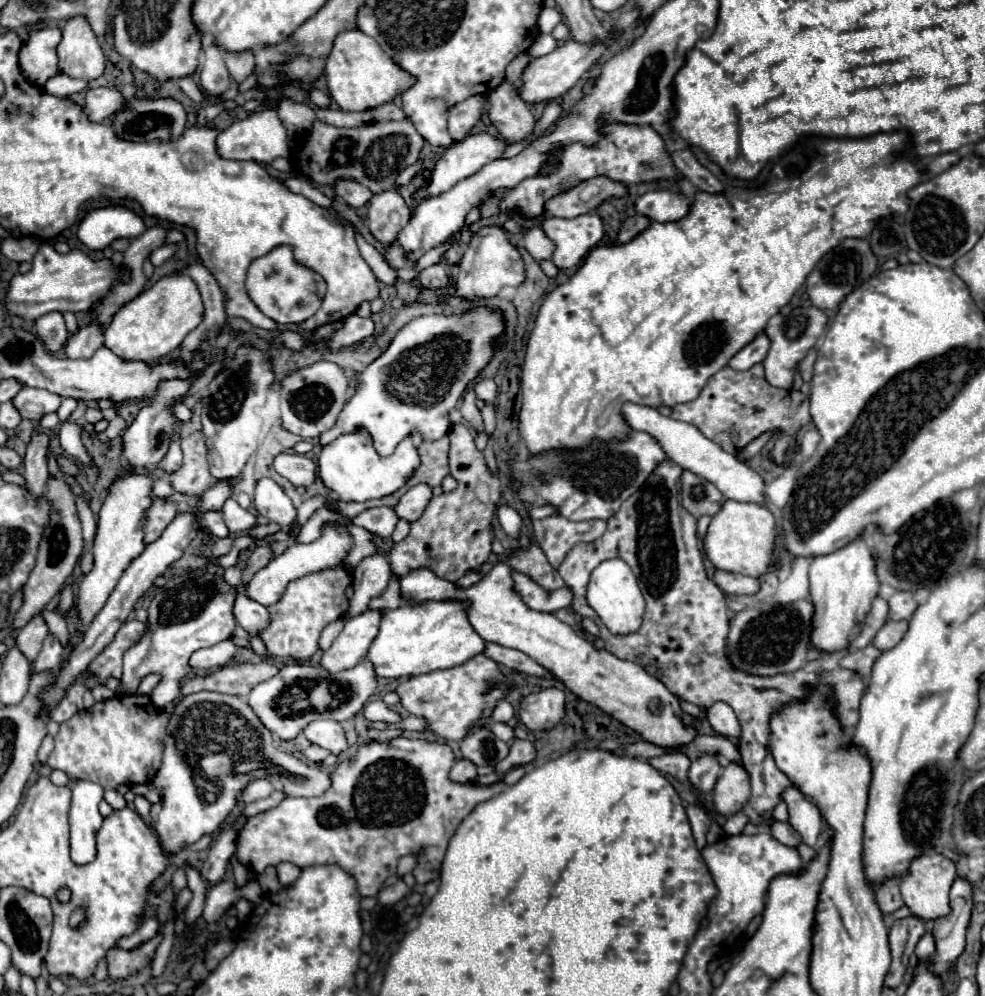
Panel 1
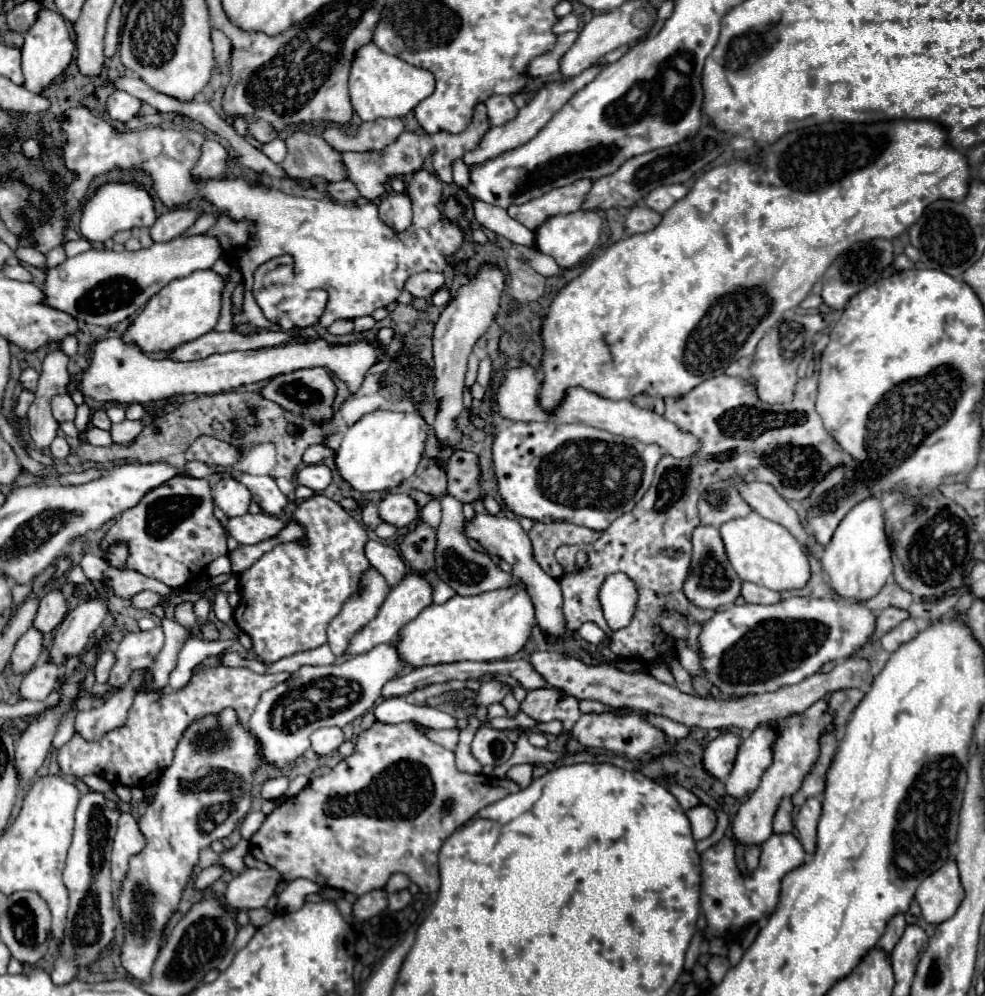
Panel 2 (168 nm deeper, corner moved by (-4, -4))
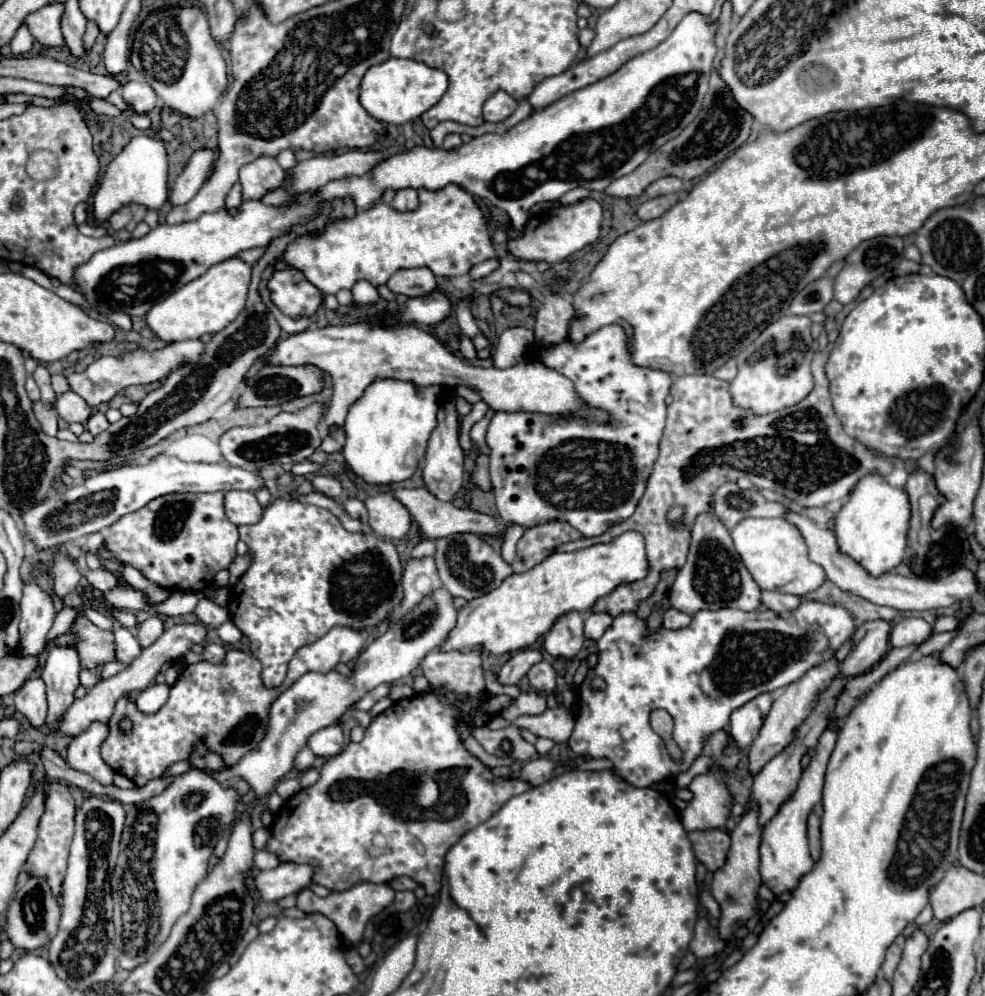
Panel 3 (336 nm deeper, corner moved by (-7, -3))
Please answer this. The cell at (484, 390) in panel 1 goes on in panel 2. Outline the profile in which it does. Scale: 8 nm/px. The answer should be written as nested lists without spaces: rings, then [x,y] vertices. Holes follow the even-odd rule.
[[[484,357],[480,361],[480,369],[478,369],[478,383],[482,387],[490,385],[490,373],[492,373],[492,361],[490,361],[490,357]]]

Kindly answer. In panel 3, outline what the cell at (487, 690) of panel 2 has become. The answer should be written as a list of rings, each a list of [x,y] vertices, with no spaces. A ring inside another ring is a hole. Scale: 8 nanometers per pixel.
[[[521,650],[517,652],[499,672],[497,682],[499,684],[519,684],[519,680],[527,674],[527,670],[541,660],[541,654],[537,650]]]

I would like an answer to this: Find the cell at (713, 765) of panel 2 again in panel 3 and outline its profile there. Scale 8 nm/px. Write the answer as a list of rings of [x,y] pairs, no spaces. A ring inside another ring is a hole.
[[[771,694],[757,696],[755,700],[747,702],[743,708],[737,708],[731,714],[729,722],[729,738],[739,750],[747,750],[753,738],[759,734],[765,714],[771,708]]]

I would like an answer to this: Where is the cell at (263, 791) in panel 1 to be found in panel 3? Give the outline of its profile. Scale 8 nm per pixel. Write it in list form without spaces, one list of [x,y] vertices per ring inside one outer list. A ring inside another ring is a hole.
[[[283,778],[283,780],[279,780],[279,784],[275,786],[275,792],[277,792],[283,800],[291,798],[291,796],[297,794],[299,790],[301,790],[301,786],[299,786],[299,780],[297,780],[297,778]]]

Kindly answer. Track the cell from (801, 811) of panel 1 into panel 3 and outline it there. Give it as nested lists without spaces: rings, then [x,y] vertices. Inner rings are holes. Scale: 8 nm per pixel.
[[[817,804],[813,808],[813,812],[809,814],[809,820],[807,820],[807,836],[809,836],[809,846],[811,846],[811,856],[813,860],[819,860],[819,852],[821,852],[821,846],[819,846],[819,824],[821,824],[821,804]]]

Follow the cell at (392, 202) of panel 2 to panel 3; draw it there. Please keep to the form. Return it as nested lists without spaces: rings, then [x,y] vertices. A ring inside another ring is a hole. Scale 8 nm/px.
[[[403,188],[403,190],[397,190],[397,194],[389,206],[397,212],[411,212],[417,208],[417,204],[419,204],[417,192],[413,188]]]

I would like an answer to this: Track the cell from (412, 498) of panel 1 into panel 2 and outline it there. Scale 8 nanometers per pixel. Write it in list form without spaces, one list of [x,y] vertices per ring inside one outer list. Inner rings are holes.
[[[386,493],[378,501],[378,515],[384,523],[390,523],[400,529],[416,519],[418,505],[404,493]]]

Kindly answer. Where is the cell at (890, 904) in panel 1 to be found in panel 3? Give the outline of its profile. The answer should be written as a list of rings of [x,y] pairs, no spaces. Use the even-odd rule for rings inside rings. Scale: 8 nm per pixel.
[[[897,936],[895,942],[887,948],[887,954],[885,954],[885,960],[883,960],[883,966],[881,966],[881,972],[887,980],[893,978],[893,972],[901,960],[901,952],[903,952],[903,944],[905,944],[905,936]]]

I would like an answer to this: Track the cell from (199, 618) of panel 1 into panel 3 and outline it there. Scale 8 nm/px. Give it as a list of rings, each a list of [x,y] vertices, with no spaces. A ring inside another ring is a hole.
[[[95,722],[85,732],[75,736],[69,744],[67,764],[75,770],[91,774],[101,784],[113,784],[115,772],[101,760],[99,746],[107,738],[107,724]]]

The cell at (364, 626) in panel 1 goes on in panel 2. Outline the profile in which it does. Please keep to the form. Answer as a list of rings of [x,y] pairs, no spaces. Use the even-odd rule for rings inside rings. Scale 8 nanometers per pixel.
[[[406,573],[402,577],[402,581],[388,593],[384,605],[380,607],[378,615],[360,631],[352,637],[350,641],[350,647],[348,647],[348,653],[350,655],[356,655],[356,653],[366,653],[368,649],[372,649],[372,645],[378,645],[378,643],[384,643],[384,641],[392,641],[398,631],[408,625],[412,619],[416,619],[428,605],[432,605],[432,587],[426,579],[426,575],[422,573]]]

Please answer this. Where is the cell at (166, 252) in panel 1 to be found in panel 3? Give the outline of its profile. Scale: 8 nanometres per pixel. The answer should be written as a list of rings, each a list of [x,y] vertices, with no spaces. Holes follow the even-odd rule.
[[[237,182],[237,184],[233,184],[231,192],[227,194],[227,200],[225,200],[225,208],[227,208],[227,210],[233,210],[233,208],[237,208],[239,204],[241,204],[241,184]]]

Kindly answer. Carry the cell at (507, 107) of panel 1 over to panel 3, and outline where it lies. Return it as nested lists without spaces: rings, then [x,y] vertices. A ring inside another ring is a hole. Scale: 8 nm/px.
[[[499,90],[483,104],[483,116],[487,122],[501,122],[513,114],[515,106],[517,102],[507,92]]]

